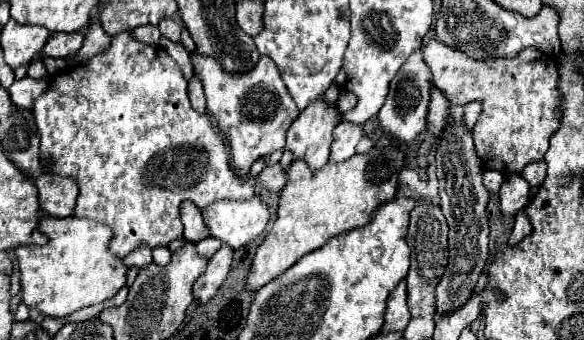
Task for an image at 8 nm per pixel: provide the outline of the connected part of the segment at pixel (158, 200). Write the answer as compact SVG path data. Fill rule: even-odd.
M123 31L111 37L111 45L97 53L95 57L89 59L89 63L73 69L73 71L63 71L57 73L49 79L49 87L45 89L43 95L39 95L33 103L33 117L35 117L35 125L41 137L41 147L39 147L39 159L41 165L45 169L45 173L49 175L57 175L57 177L73 177L77 181L79 187L79 197L73 209L73 217L79 219L95 219L103 225L107 225L113 231L113 239L109 245L109 251L123 259L127 257L133 249L137 249L139 245L149 245L149 247L159 247L159 245L169 245L173 239L183 237L183 223L179 219L179 205L189 199L193 201L197 207L205 207L213 201L219 199L231 199L231 201L243 201L243 199L251 199L255 195L253 191L253 181L251 179L241 179L235 175L235 171L229 165L229 153L225 149L223 137L219 135L215 123L211 121L209 115L201 115L197 113L187 97L187 79L183 77L179 65L167 55L167 51L163 51L163 47L159 45L147 45L137 41L131 31Z

